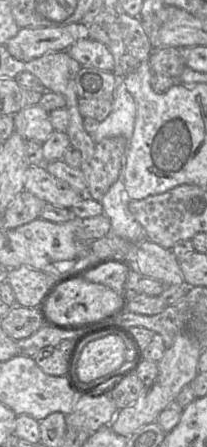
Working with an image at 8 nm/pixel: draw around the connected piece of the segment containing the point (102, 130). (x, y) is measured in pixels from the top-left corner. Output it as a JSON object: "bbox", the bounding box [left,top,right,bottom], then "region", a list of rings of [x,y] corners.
{"bbox":[90,79,137,142],"region":[[[119,79],[113,90],[112,110],[106,119],[99,123],[97,129],[90,133],[95,142],[104,138],[123,136],[129,141],[133,135],[137,106],[127,90],[124,79]]]}

